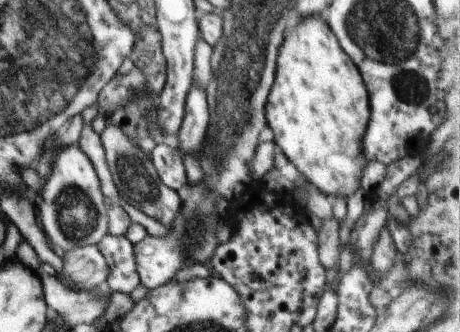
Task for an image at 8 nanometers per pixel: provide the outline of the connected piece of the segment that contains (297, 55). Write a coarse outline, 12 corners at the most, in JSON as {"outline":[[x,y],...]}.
{"outline":[[320,16],[292,19],[265,119],[322,194],[368,164],[370,100]]}

